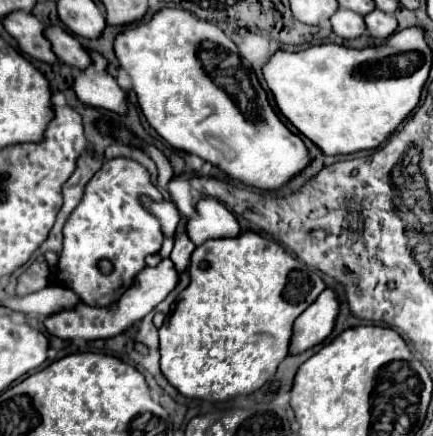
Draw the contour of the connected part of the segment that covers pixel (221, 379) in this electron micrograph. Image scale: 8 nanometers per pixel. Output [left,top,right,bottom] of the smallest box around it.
[161,230,325,402]

